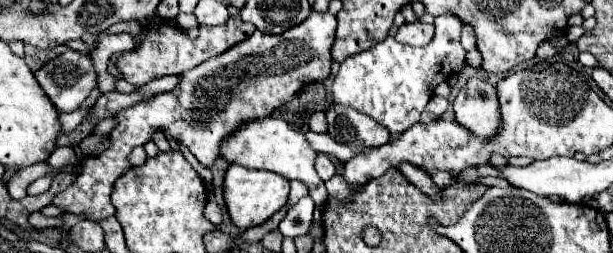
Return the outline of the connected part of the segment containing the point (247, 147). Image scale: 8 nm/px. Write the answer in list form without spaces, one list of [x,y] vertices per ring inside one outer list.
[[[262,117],[262,119],[250,119],[250,123],[244,123],[230,139],[226,139],[226,145],[222,145],[222,159],[232,165],[244,165],[248,169],[264,169],[274,171],[286,179],[300,179],[308,185],[310,197],[316,205],[324,205],[326,201],[326,187],[324,181],[318,177],[314,169],[316,151],[308,145],[302,133],[290,129],[290,125],[284,119],[278,117]]]

